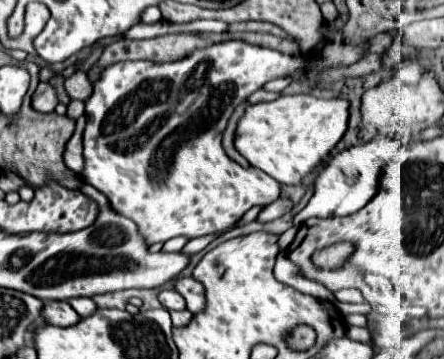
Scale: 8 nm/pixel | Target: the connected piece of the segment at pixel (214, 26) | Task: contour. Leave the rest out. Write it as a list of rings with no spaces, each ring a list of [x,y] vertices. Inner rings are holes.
[[[190,21],[188,29],[196,29],[196,33],[224,33],[228,25],[222,21]]]

